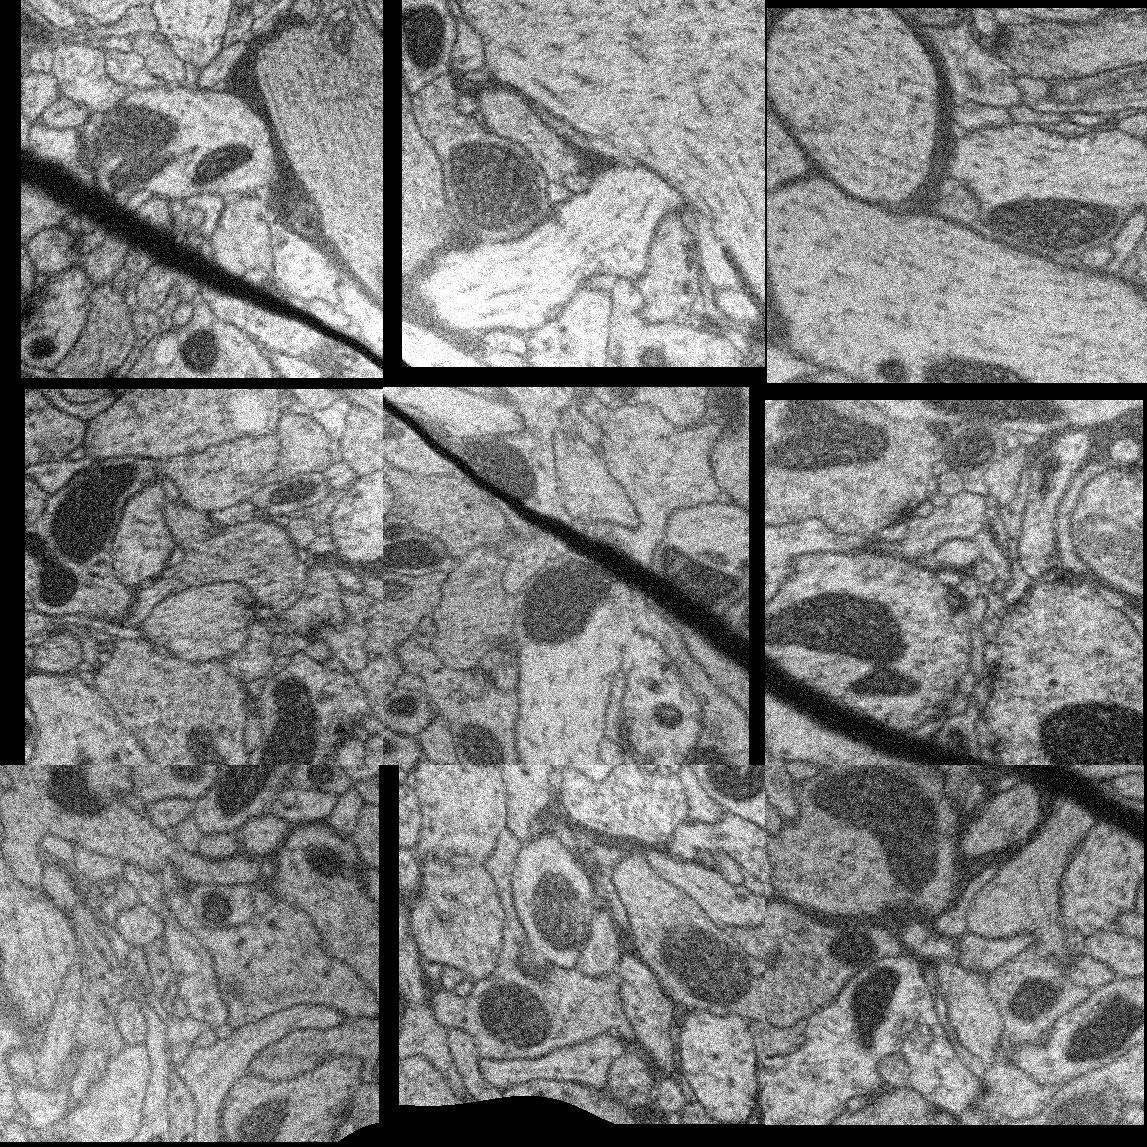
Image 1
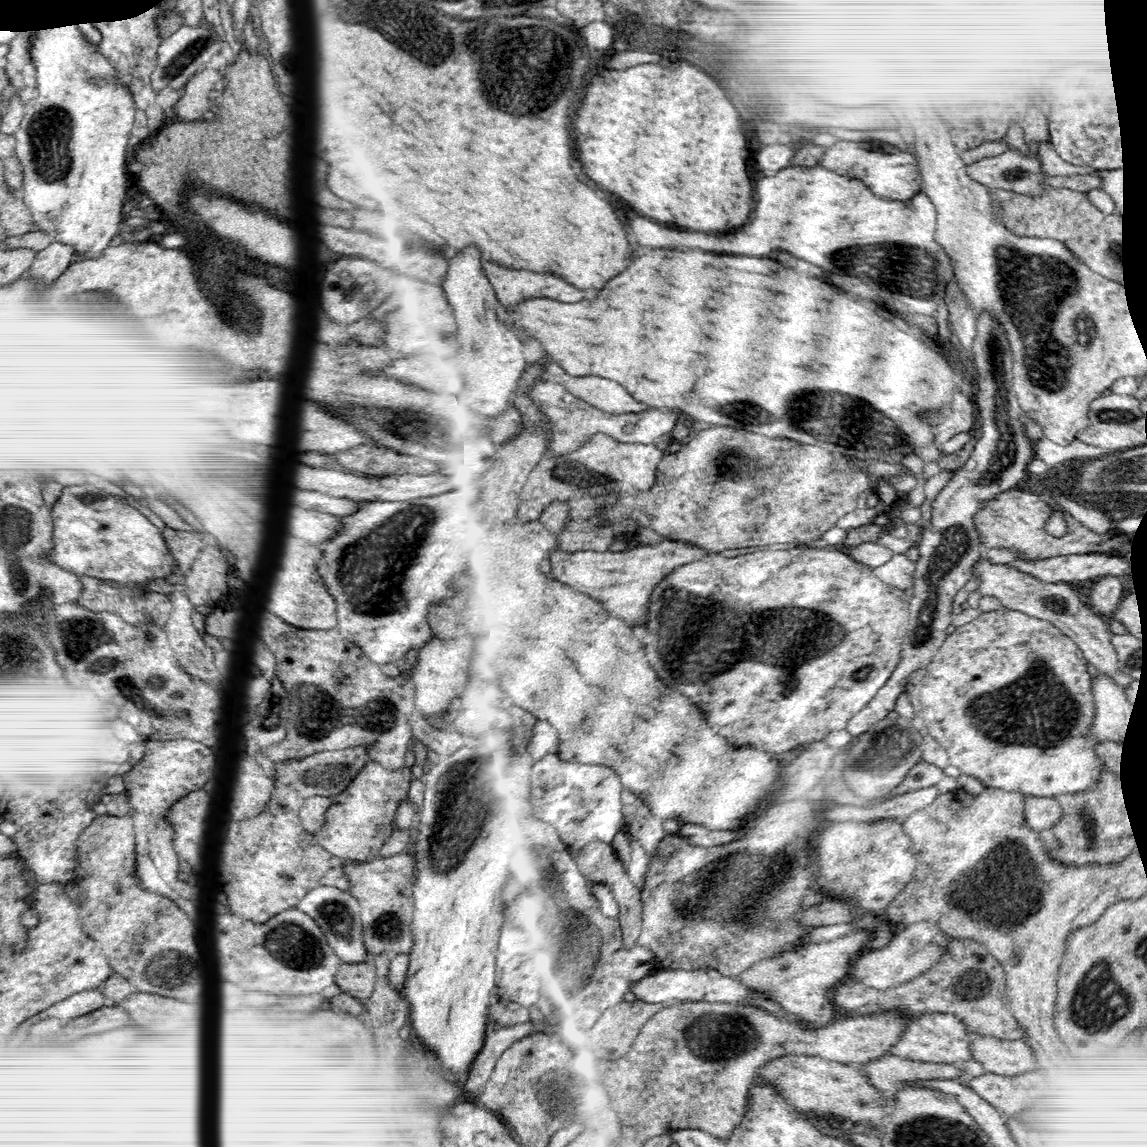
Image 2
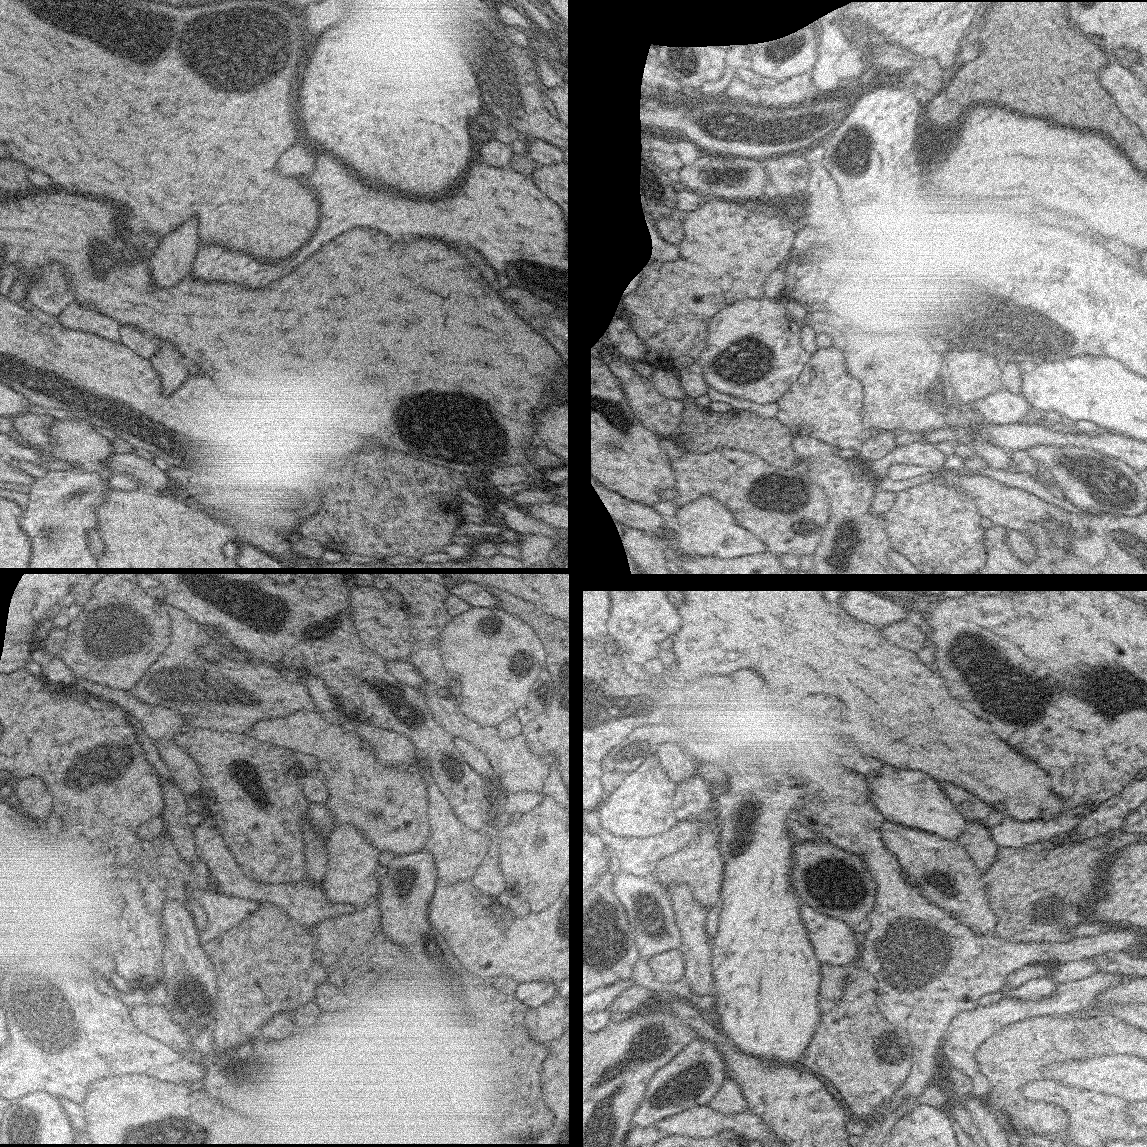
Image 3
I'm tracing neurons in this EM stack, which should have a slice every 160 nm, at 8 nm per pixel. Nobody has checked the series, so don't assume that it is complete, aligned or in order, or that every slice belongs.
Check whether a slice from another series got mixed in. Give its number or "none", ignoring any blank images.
none

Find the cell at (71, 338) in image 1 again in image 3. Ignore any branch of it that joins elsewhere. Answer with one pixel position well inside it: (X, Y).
(709, 533)

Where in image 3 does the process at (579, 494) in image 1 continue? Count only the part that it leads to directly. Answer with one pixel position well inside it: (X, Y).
(875, 610)

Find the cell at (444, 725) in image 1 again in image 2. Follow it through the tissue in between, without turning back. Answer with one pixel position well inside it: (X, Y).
(356, 980)

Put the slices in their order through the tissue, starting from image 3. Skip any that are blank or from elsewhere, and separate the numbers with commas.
3, 2, 1

